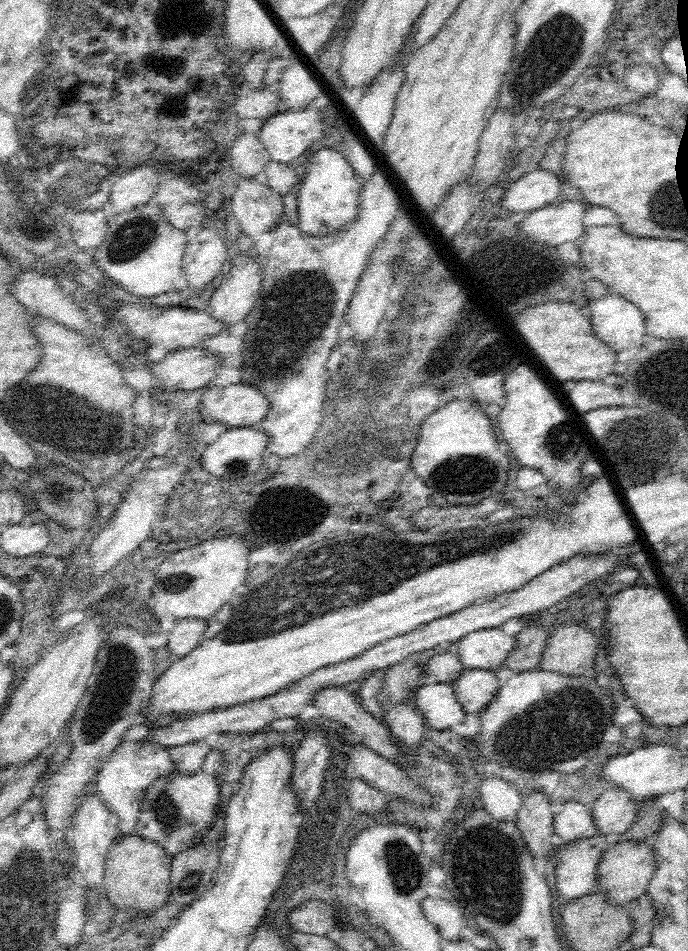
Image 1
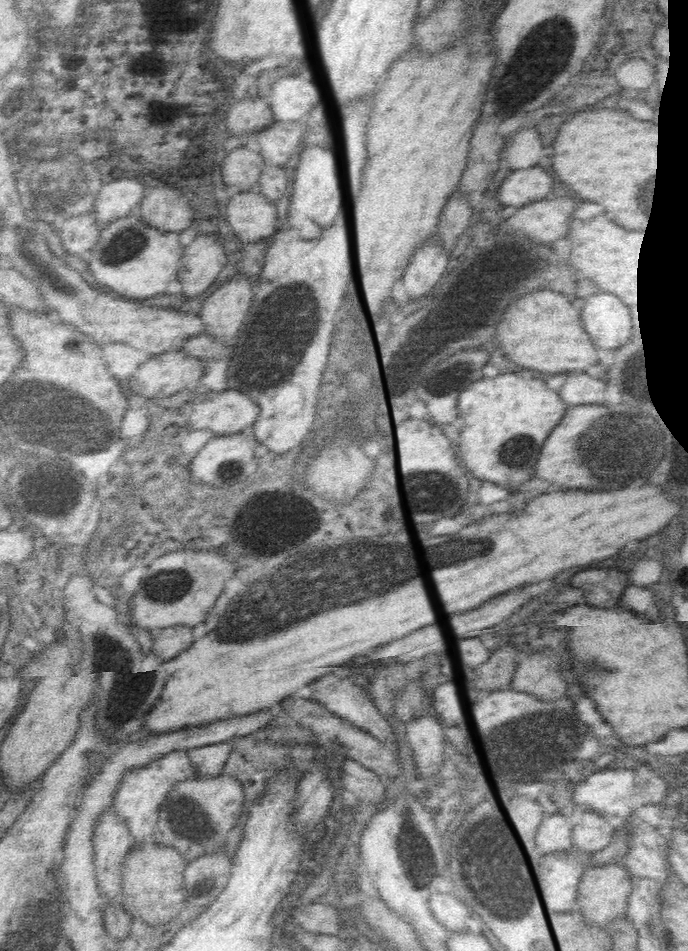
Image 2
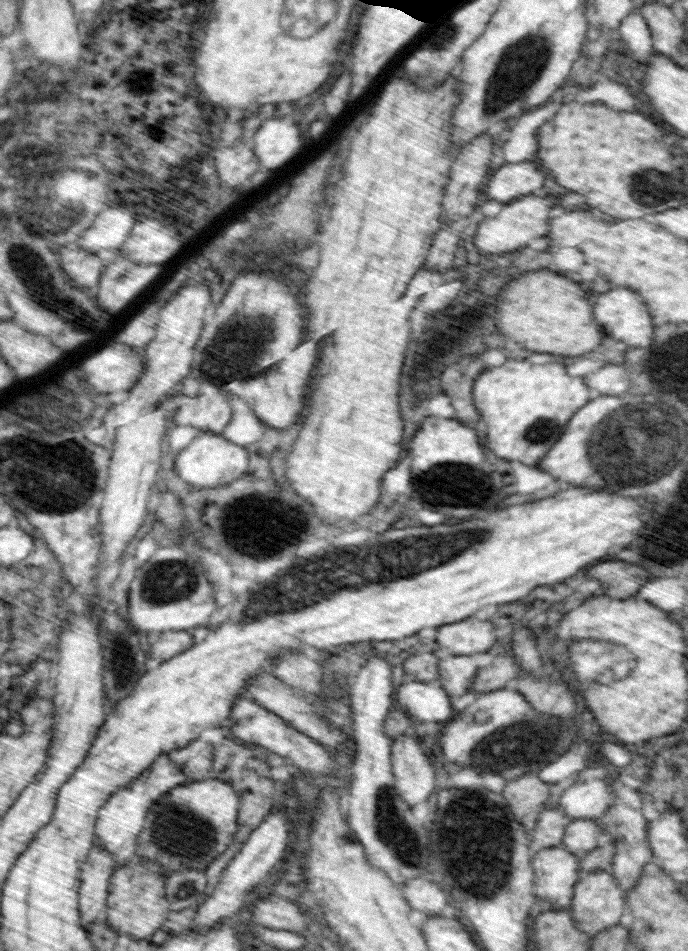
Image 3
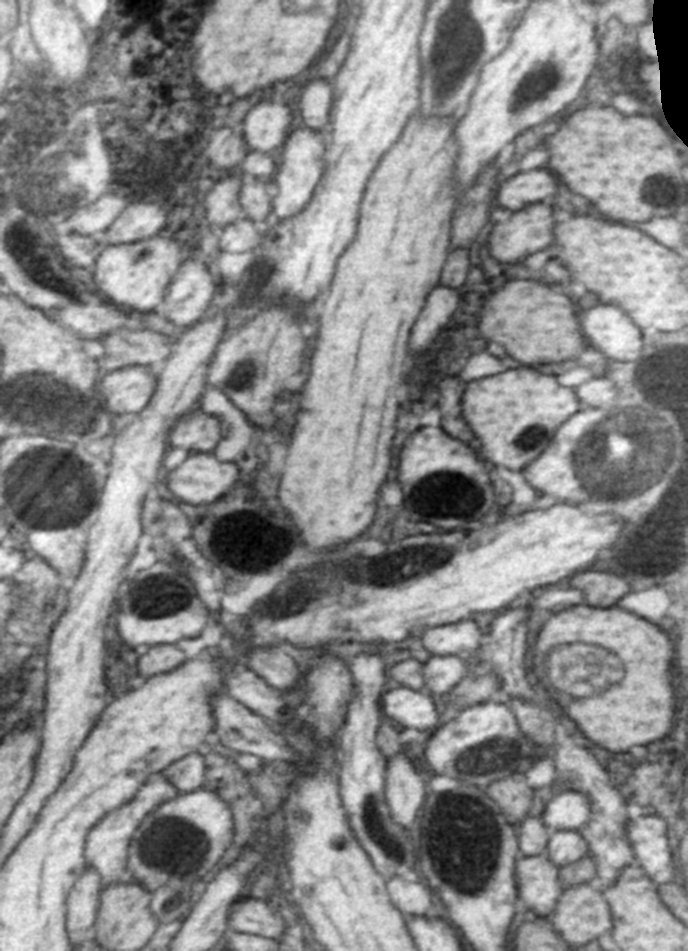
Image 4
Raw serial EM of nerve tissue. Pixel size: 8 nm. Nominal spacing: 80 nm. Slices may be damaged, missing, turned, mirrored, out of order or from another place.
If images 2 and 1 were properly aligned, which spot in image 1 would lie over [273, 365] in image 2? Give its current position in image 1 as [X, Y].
[278, 362]

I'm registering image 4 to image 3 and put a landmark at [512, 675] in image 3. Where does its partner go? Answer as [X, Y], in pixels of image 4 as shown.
[503, 682]

